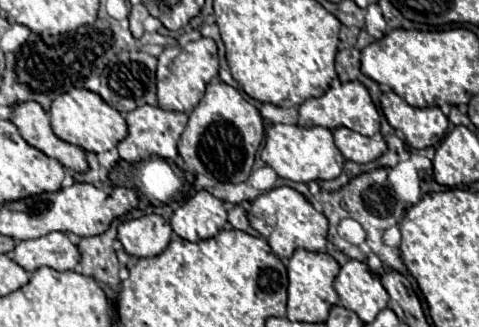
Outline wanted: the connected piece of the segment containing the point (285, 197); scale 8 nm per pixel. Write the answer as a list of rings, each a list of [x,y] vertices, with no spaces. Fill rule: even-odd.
[[[276,187],[262,195],[258,195],[254,201],[250,201],[248,209],[248,221],[250,225],[268,241],[274,255],[280,259],[288,259],[296,249],[308,249],[308,251],[326,251],[326,233],[328,233],[328,219],[324,213],[314,209],[314,205],[296,189],[292,187]],[[266,215],[276,217],[276,225],[266,223]]]

